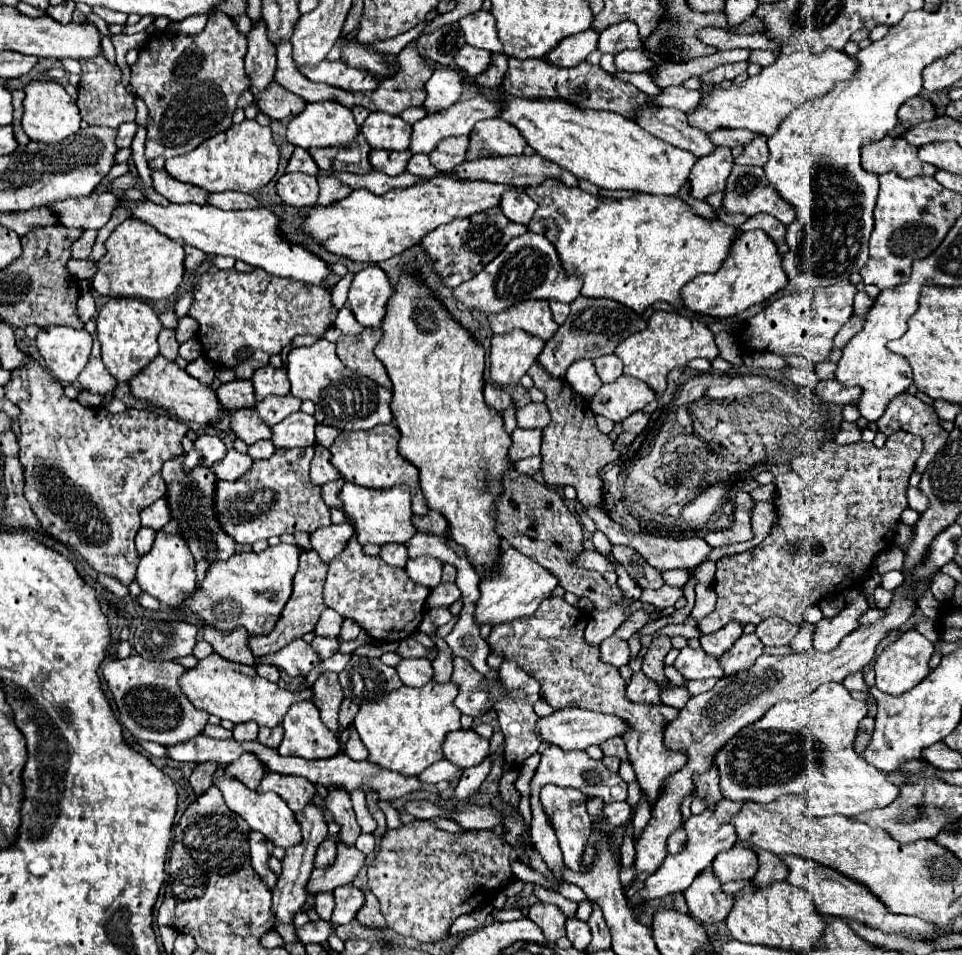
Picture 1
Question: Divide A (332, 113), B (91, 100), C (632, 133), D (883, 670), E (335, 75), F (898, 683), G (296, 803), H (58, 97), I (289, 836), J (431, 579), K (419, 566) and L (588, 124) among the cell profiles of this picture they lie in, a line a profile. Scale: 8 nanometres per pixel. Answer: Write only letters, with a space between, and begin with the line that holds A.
A
B
C L
D F
E
G
H
I
J K

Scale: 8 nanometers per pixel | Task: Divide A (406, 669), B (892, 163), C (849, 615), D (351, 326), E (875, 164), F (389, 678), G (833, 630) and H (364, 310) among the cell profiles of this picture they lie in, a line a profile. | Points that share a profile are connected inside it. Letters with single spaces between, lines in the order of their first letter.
A
B E
C G
D
F
H

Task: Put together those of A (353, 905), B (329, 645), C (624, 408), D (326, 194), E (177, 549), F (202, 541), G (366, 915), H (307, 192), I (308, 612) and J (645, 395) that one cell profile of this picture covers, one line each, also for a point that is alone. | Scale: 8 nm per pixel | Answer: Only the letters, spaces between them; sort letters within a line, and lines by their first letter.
A
B
C J
D
E
F
G
H
I

